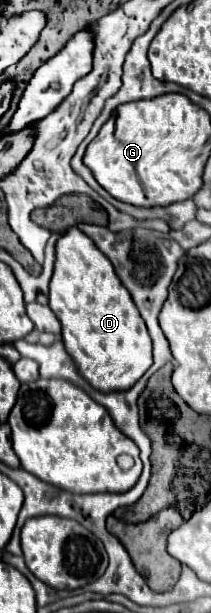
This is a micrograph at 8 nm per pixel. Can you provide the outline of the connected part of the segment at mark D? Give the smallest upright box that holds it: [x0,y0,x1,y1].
[50,228,152,392]

